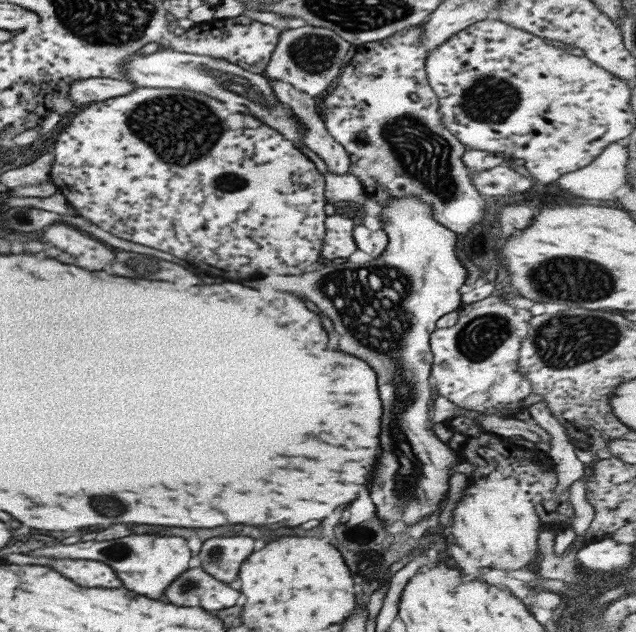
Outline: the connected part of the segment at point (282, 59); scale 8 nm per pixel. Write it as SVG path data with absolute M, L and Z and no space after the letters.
M306 26L286 29L278 35L278 42L271 54L264 74L267 79L289 83L299 91L310 96L321 97L331 87L333 79L339 78L343 67L343 57L350 47L335 31L324 27Z

